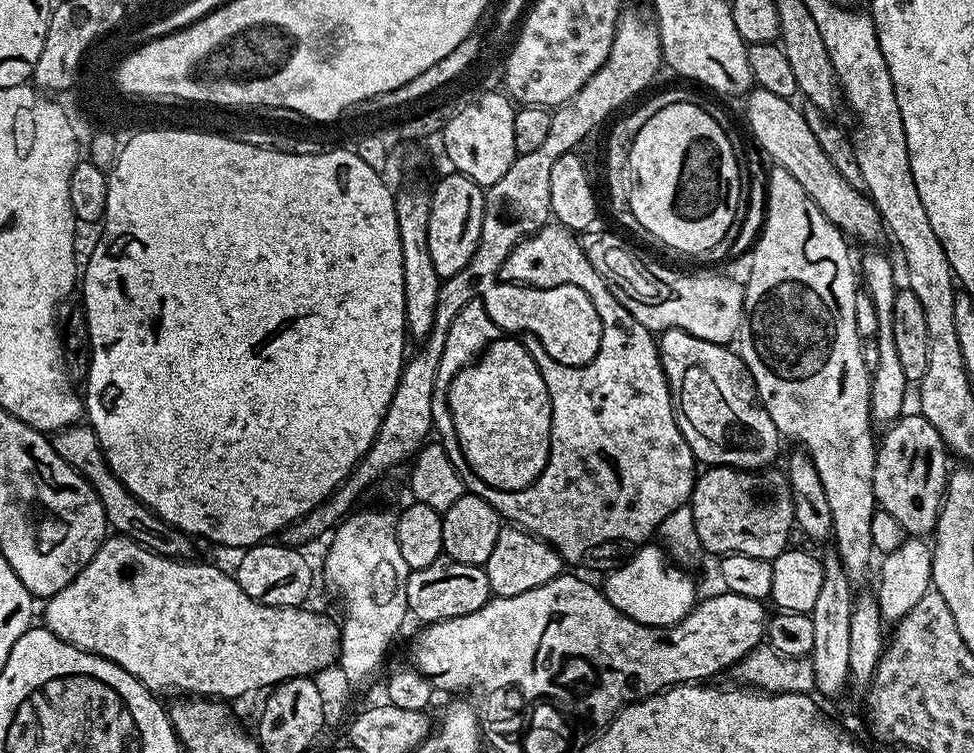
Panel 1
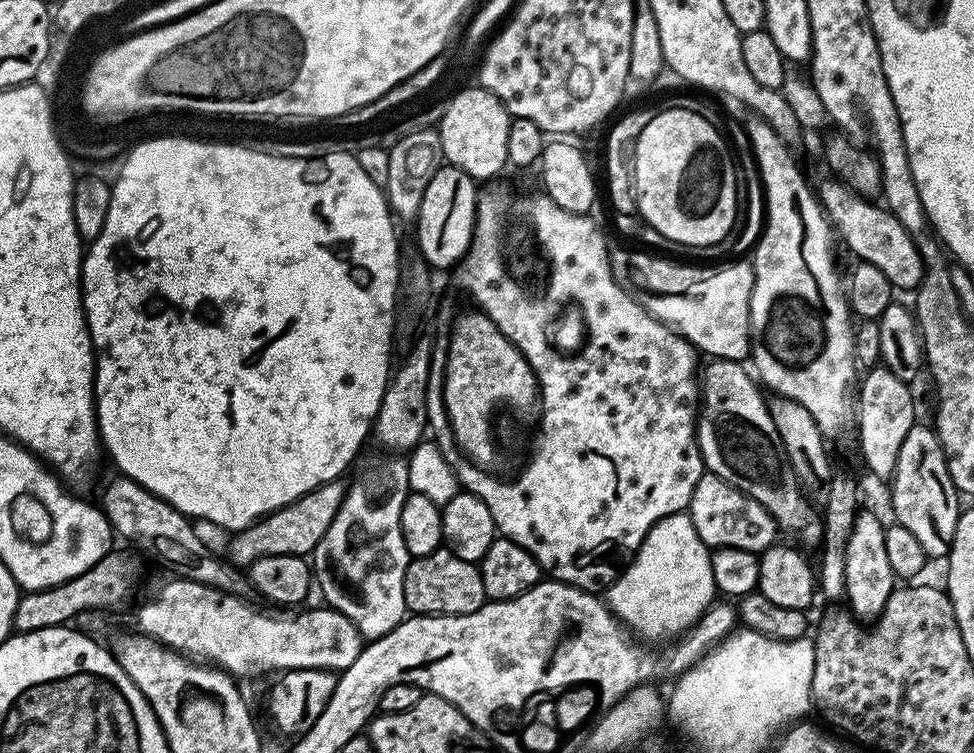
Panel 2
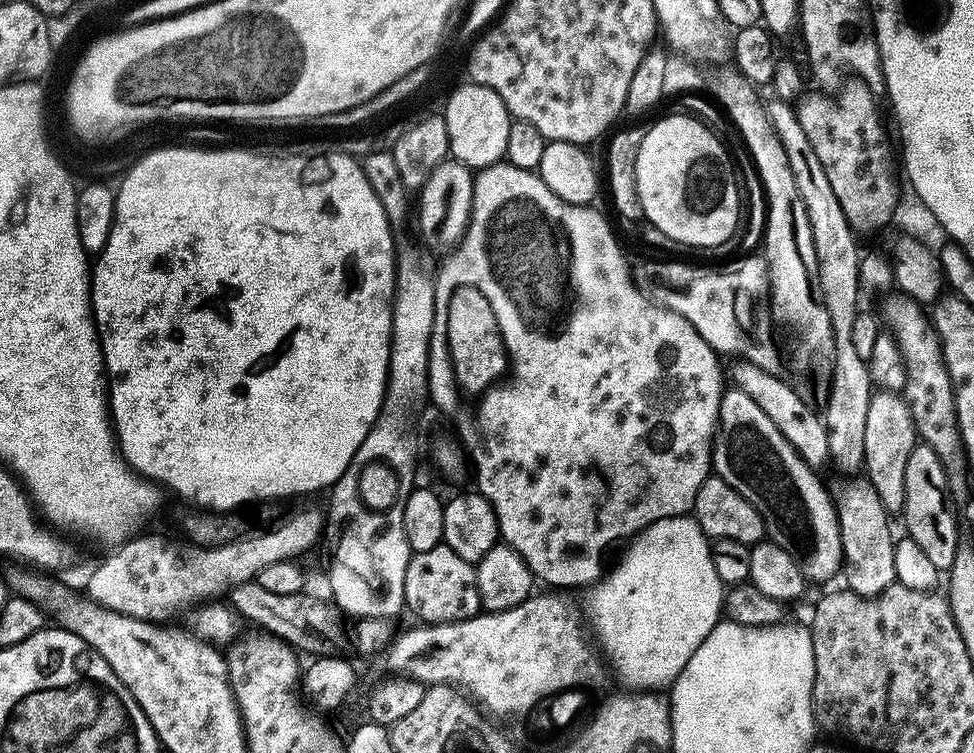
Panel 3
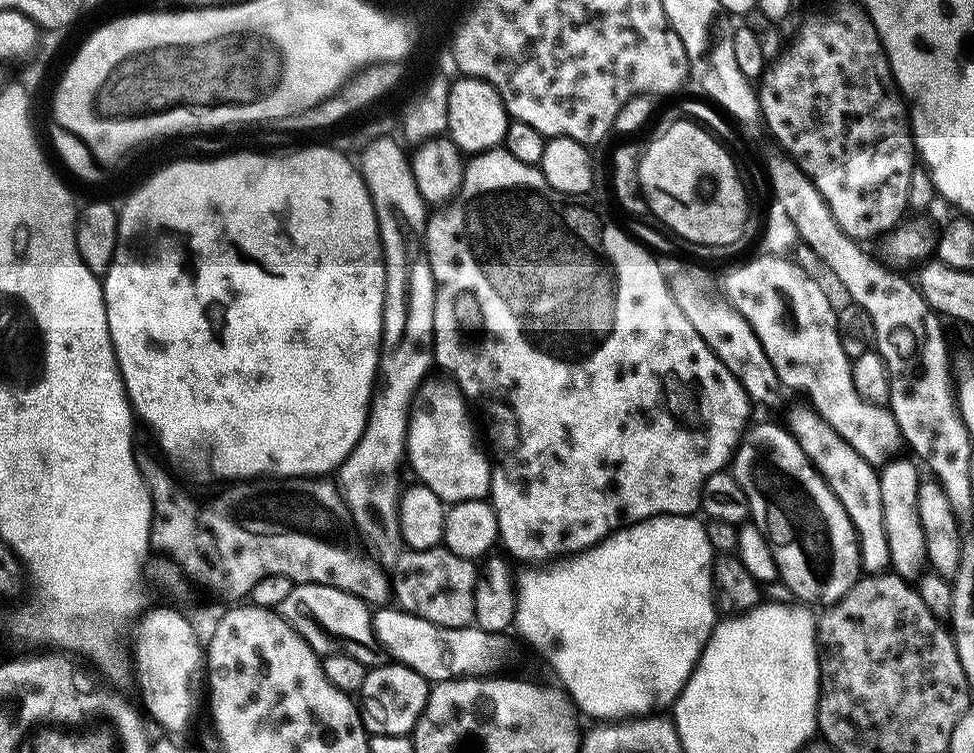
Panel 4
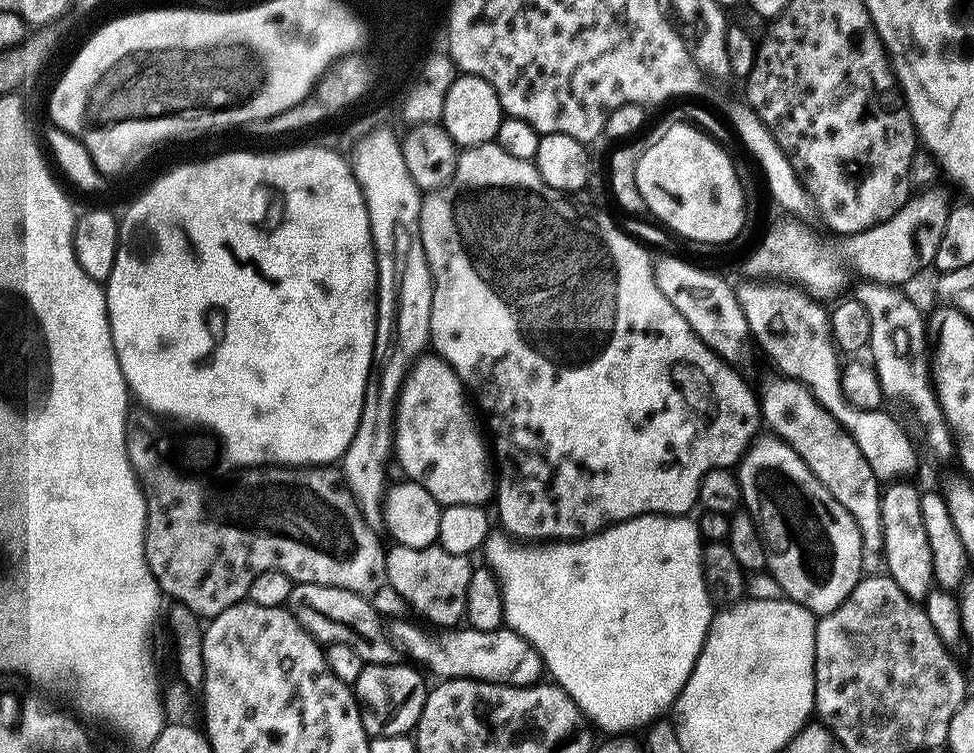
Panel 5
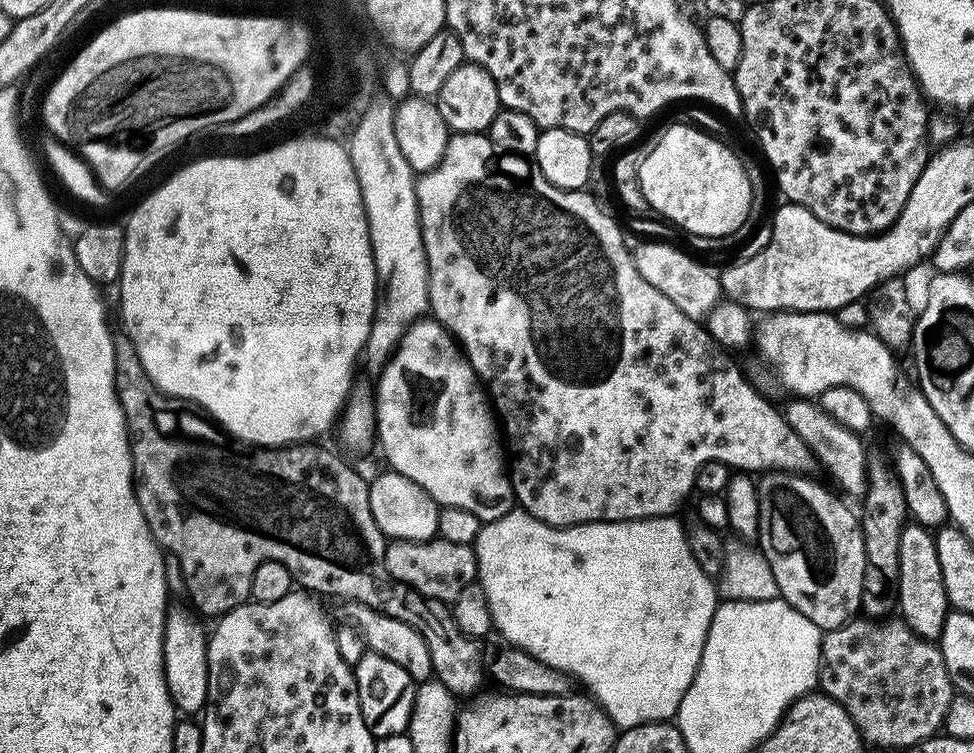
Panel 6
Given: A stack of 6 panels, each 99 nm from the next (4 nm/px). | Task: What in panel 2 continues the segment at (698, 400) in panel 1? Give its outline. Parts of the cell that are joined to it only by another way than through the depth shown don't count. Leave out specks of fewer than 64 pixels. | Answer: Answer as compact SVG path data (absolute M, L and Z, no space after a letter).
M712 358L707 363L708 365L705 368L703 365L702 368L702 407L699 409L696 425L696 441L704 459L705 469L711 475L722 478L730 486L757 500L775 518L777 529L784 531L785 528L790 535L797 536L801 540L799 541L801 545L819 545L824 539L824 522L821 513L817 509L816 512L812 509L815 508L813 501L808 499L804 489L796 481L796 475L782 446L782 438L778 438L774 418L768 413L769 401L760 397L761 389L753 373L743 363L735 360Z

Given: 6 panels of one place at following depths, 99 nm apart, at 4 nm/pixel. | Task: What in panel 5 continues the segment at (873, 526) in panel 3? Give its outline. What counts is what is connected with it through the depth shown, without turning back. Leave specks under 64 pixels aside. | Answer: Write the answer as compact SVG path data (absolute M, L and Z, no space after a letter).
M779 378L772 380L764 389L759 389L758 399L762 420L765 425L773 428L775 435L788 444L800 458L806 462L806 466L830 490L830 494L841 504L845 510L854 518L854 522L860 531L860 541L864 547L864 568L876 570L882 564L882 553L884 552L884 522L880 518L880 498L882 495L881 481L870 470L862 450L854 442L854 438L841 426L823 406L812 397L812 388L802 384L798 380Z

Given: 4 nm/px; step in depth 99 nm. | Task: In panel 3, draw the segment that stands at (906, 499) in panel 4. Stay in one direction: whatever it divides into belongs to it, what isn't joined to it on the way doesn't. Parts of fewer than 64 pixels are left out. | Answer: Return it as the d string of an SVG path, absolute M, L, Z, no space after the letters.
M887 390L873 391L870 410L866 410L866 434L864 435L864 462L866 479L874 486L882 506L890 514L904 510L904 487L906 486L906 464L916 447L916 428L908 414L908 405L903 397Z

